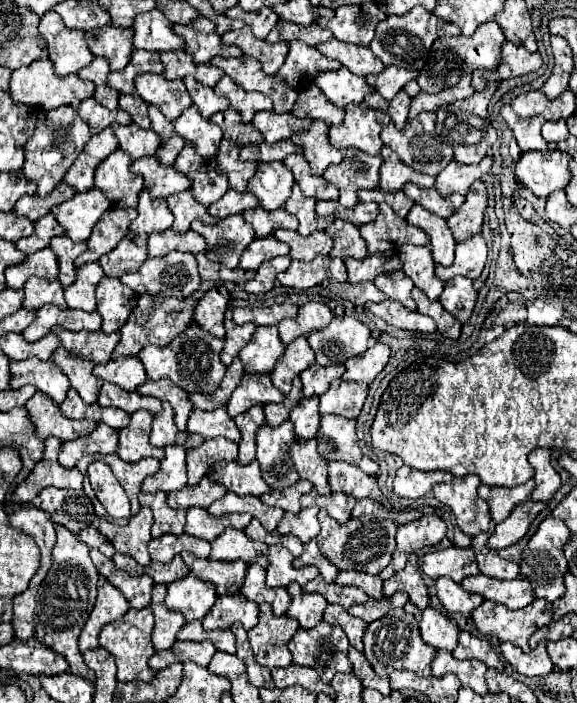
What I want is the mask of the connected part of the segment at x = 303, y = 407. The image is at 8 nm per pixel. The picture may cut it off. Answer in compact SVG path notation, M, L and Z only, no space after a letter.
M318 396L302 398L298 406L290 412L290 420L294 424L294 432L302 440L310 440L316 436L320 428L320 412L318 412Z

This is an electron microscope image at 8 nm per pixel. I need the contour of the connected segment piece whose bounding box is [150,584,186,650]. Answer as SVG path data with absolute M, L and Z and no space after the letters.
M156 584L150 600L150 608L154 612L156 624L152 630L152 644L156 650L166 650L176 642L176 632L186 624L184 616L180 612L168 610L164 606L164 596L166 596L166 586Z

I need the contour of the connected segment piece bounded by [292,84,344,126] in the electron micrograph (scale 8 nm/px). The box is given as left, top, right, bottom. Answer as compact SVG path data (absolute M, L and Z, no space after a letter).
M314 84L302 88L298 92L298 100L294 104L292 114L296 118L314 118L314 120L322 120L326 124L340 124L344 118L344 110L334 106L332 102L328 102L328 98L322 94L322 90Z

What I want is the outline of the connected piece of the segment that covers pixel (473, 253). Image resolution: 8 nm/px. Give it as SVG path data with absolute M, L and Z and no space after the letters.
M474 234L470 240L456 244L456 260L452 266L436 266L436 276L446 282L454 276L466 276L476 280L486 264L486 242L482 234Z

